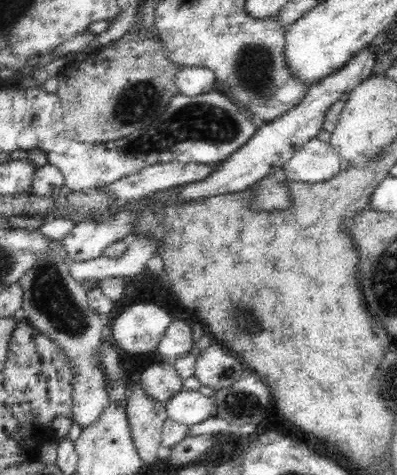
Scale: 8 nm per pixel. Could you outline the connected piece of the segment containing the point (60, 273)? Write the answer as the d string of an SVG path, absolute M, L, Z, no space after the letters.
M45 256L37 265L27 270L19 282L24 293L20 316L27 318L39 333L47 335L63 349L63 353L67 353L73 373L72 418L82 429L87 428L99 420L110 400L106 388L107 374L102 370L97 349L103 338L103 323L99 314L91 309L81 282L72 277L69 265L62 265L56 256Z

